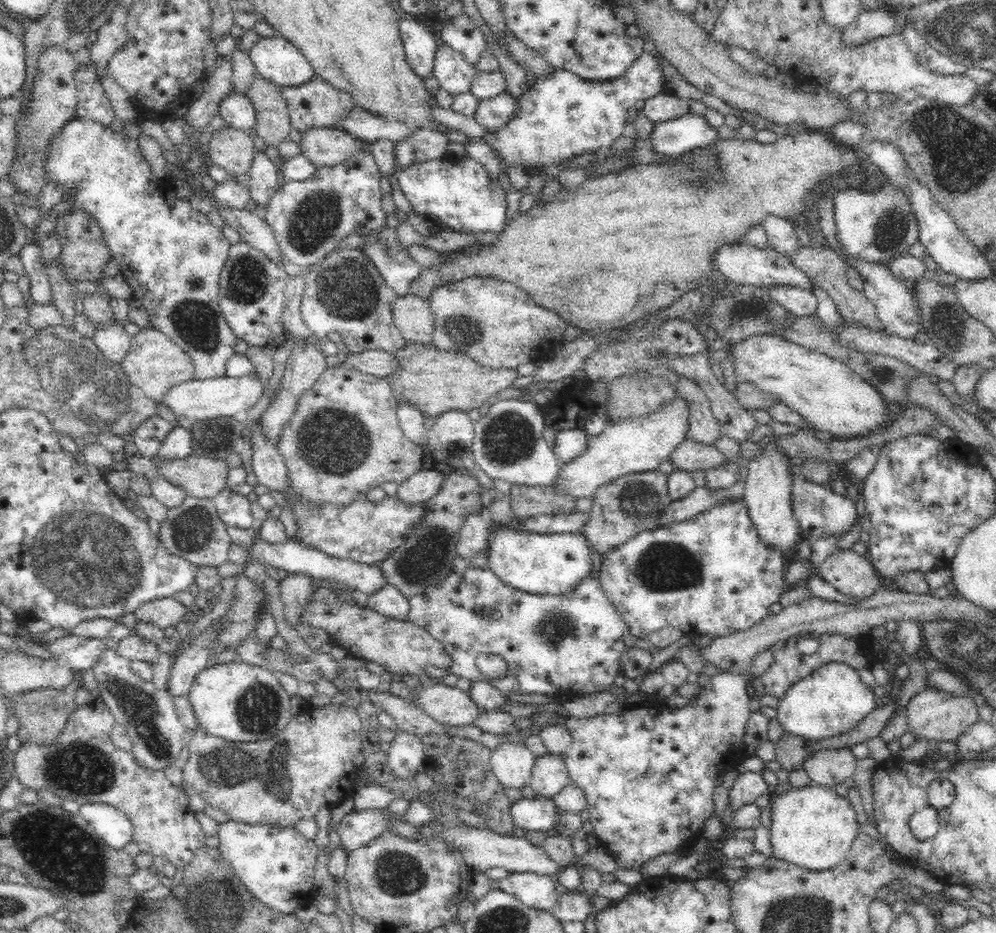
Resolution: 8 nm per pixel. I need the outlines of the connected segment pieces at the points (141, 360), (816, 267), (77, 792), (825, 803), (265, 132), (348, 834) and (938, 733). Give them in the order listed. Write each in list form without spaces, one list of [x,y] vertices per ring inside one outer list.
[[[150,327],[134,335],[131,338],[130,351],[120,365],[132,386],[137,386],[148,398],[160,403],[170,386],[195,378],[194,364],[189,355],[171,342],[164,333]]]
[[[826,247],[819,248],[815,253],[811,250],[805,249],[798,251],[792,258],[791,263],[797,266],[800,270],[804,270],[810,279],[817,281],[827,292],[827,294],[833,299],[833,304],[836,306],[838,313],[843,317],[843,321],[848,323],[862,323],[864,327],[870,327],[870,329],[876,329],[876,331],[884,331],[885,326],[878,319],[876,308],[873,303],[868,300],[863,291],[853,289],[848,284],[847,269],[848,263],[842,261],[842,258],[838,256],[835,251],[826,249]]]
[[[101,698],[85,705],[78,705],[66,718],[62,732],[58,734],[58,738],[54,738],[54,742],[50,744],[21,742],[14,753],[15,778],[22,784],[24,790],[50,791],[62,802],[72,800],[78,805],[103,803],[114,806],[120,812],[126,813],[131,821],[132,841],[136,842],[140,850],[149,852],[154,857],[166,859],[176,868],[182,869],[194,858],[194,853],[207,844],[208,838],[196,819],[196,812],[189,806],[186,786],[184,784],[175,786],[160,770],[139,768],[133,756],[113,745],[111,730],[114,725],[114,717]]]
[[[811,784],[788,790],[772,798],[771,806],[773,857],[808,870],[828,870],[842,862],[860,833],[856,811],[834,787]]]
[[[257,73],[246,94],[256,109],[257,134],[263,138],[266,147],[276,149],[290,139],[293,130],[287,104],[280,90],[280,87],[267,82]]]
[[[386,810],[352,811],[336,826],[336,832],[340,835],[338,846],[348,854],[360,847],[366,847],[376,837],[389,831],[389,819],[396,818],[396,814]]]
[[[927,686],[905,706],[909,731],[915,736],[924,736],[936,743],[940,740],[955,742],[956,738],[975,722],[978,722],[978,706],[969,696],[958,696]]]

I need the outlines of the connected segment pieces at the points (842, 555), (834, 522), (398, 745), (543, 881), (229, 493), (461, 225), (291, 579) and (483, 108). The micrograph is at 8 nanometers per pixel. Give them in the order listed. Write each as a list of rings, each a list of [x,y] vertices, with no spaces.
[[[838,548],[826,558],[819,569],[824,580],[834,585],[848,598],[862,600],[872,596],[876,589],[885,584],[869,558],[852,549]]]
[[[797,474],[793,477],[790,488],[790,500],[792,501],[793,513],[798,519],[801,528],[801,536],[813,539],[822,534],[846,534],[852,528],[853,520],[856,520],[856,508],[849,497],[842,496],[832,488],[818,485],[807,481]]]
[[[397,731],[395,739],[389,744],[389,754],[386,757],[388,760],[387,766],[392,770],[392,774],[402,779],[413,779],[414,776],[423,769],[424,749],[421,737],[415,734],[410,734],[406,731]]]
[[[513,872],[506,878],[495,881],[495,887],[510,894],[525,906],[550,913],[558,903],[560,893],[556,889],[557,879],[535,872]]]
[[[232,489],[221,490],[214,498],[221,521],[226,526],[249,529],[252,527],[252,511],[245,494],[238,494]]]
[[[465,156],[451,161],[448,157],[395,168],[399,188],[412,210],[433,222],[438,220],[444,228],[470,234],[479,232],[499,233],[506,222],[506,192],[490,179],[483,164]]]
[[[287,572],[279,581],[286,622],[297,629],[301,627],[300,616],[304,614],[306,600],[314,590],[313,583],[314,579],[303,572]]]
[[[504,92],[490,98],[478,99],[473,117],[480,126],[490,131],[498,130],[500,126],[506,124],[510,114],[514,114],[516,108],[518,108],[516,98]]]

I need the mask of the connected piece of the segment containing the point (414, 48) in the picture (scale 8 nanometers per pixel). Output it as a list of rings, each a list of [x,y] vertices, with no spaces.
[[[403,15],[399,20],[398,30],[410,69],[423,80],[430,77],[432,68],[434,68],[434,50],[437,44],[434,36],[436,33],[408,15]]]

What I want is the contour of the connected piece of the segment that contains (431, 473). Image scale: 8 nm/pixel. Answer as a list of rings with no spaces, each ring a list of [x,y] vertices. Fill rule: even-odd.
[[[431,468],[424,471],[416,471],[410,478],[397,484],[396,499],[404,503],[425,503],[438,492],[438,486],[442,486],[444,474]]]

